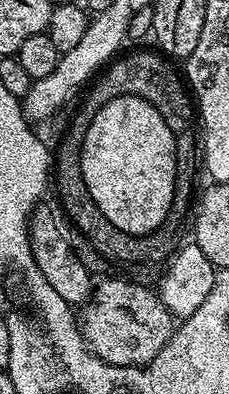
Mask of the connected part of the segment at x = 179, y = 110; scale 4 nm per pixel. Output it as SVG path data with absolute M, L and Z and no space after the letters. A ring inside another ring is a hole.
M158 51L152 52L131 52L128 56L120 55L111 61L94 77L93 83L82 93L81 99L78 101L79 109L75 112L75 117L71 120L71 125L67 128L67 133L63 136L63 141L59 144L59 149L53 152L53 184L59 187L59 200L63 203L63 212L69 219L75 223L75 228L100 252L103 256L108 256L111 260L120 260L123 264L155 264L166 261L168 257L176 251L175 235L183 228L183 219L188 219L189 209L193 204L193 196L191 200L191 187L195 184L195 160L197 164L197 132L191 127L197 124L197 108L193 103L192 93L189 91L188 85L185 83L184 77L179 76L170 68L168 61L164 59ZM118 96L136 96L145 102L149 102L161 114L161 118L165 118L165 126L169 126L169 130L175 136L175 201L171 203L169 214L165 218L163 225L156 232L150 232L144 236L134 236L133 234L125 234L121 230L117 230L117 226L113 226L113 222L109 222L109 218L105 218L105 214L101 214L101 210L97 210L97 202L93 202L93 198L89 198L89 190L85 186L85 178L81 174L81 150L85 142L85 130L89 130L89 122L93 122L93 118L97 114L97 110L101 110L101 106L105 106L105 102L109 102Z

